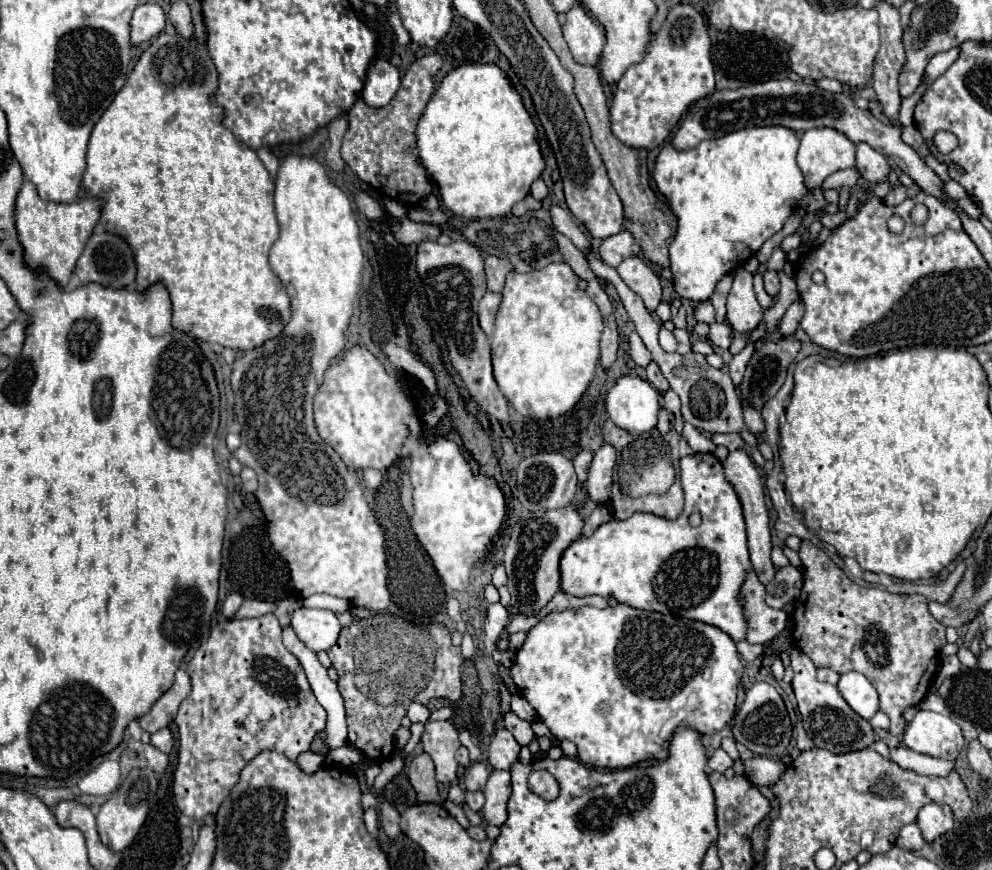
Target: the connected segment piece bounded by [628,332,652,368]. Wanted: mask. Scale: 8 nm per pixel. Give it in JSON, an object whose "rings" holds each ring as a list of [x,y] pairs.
{"rings":[[[630,332],[628,342],[630,342],[630,356],[632,356],[632,360],[634,360],[638,366],[642,366],[642,368],[648,366],[650,360],[652,360],[652,354],[650,354],[650,350],[644,346],[644,342],[640,340],[640,336],[638,336],[636,332]]]}

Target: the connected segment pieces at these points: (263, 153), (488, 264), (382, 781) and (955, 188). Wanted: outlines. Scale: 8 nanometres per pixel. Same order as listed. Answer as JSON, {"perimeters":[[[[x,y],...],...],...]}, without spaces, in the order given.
{"perimeters":[[[[260,148],[260,150],[258,150],[258,156],[260,156],[262,164],[266,166],[266,170],[270,172],[270,176],[272,176],[272,178],[276,178],[276,168],[280,166],[278,158],[276,158],[270,150],[266,150],[266,148]]],[[[486,256],[484,258],[484,270],[486,270],[486,282],[490,292],[502,292],[506,274],[512,270],[510,260],[498,258],[498,256]]],[[[394,754],[392,758],[384,760],[384,762],[382,762],[382,772],[378,774],[378,780],[374,782],[376,794],[384,794],[386,784],[388,784],[398,772],[402,772],[402,770],[404,770],[404,760],[402,760],[400,754]]],[[[948,180],[948,182],[944,182],[942,184],[942,190],[944,190],[944,194],[948,196],[948,198],[964,198],[966,196],[966,190],[958,184],[958,182],[954,182],[954,180]]]]}

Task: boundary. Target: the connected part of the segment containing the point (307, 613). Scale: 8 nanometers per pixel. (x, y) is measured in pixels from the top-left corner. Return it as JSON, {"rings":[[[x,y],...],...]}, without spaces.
{"rings":[[[302,606],[292,614],[292,628],[310,650],[320,652],[336,644],[342,626],[336,614]]]}

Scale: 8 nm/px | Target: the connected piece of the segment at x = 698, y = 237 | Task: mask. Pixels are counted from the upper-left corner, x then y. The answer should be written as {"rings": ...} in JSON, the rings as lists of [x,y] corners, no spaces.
{"rings":[[[784,126],[744,128],[718,140],[704,140],[696,148],[676,150],[666,144],[652,170],[652,178],[678,218],[678,232],[670,244],[670,268],[680,298],[704,302],[716,282],[742,266],[774,236],[808,194],[796,164],[800,138]]]}

